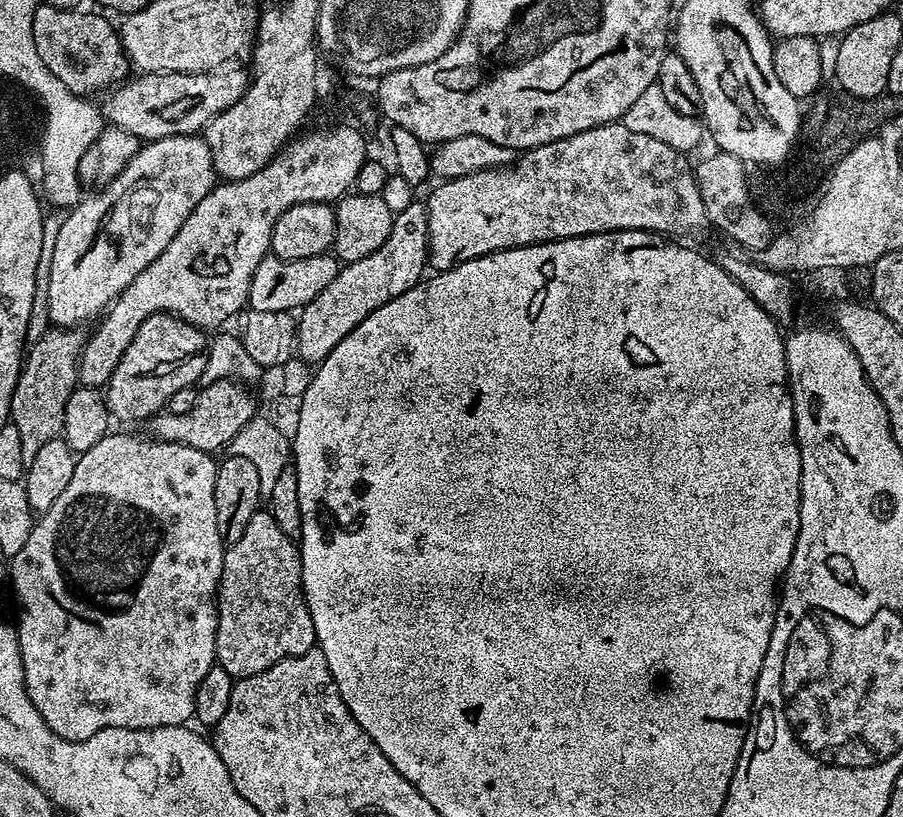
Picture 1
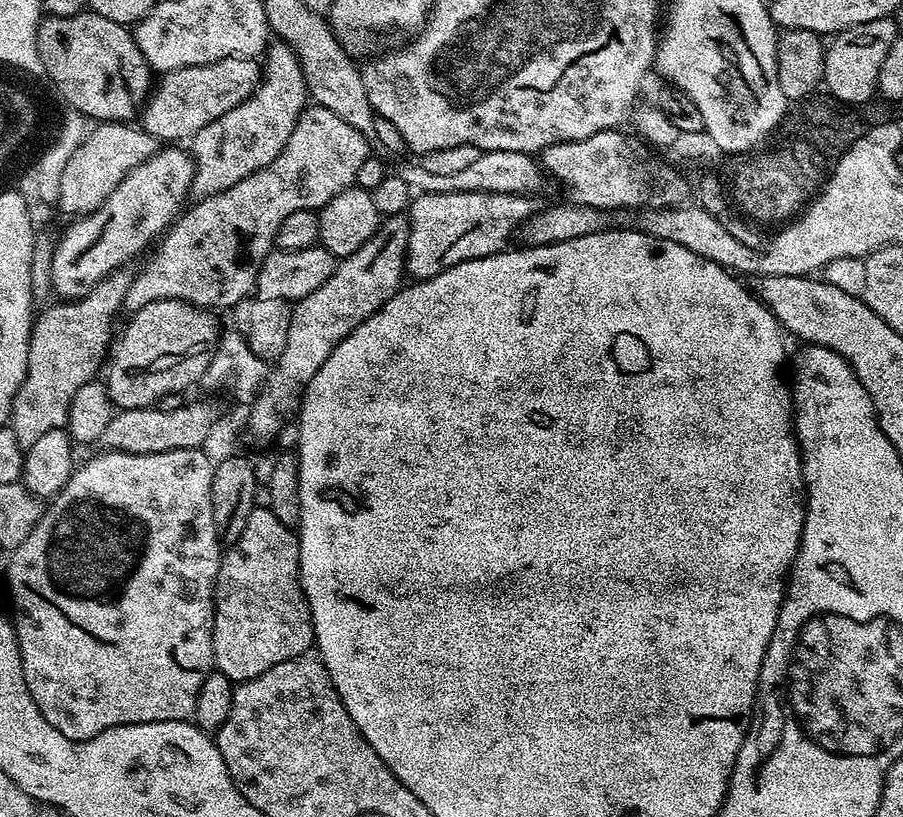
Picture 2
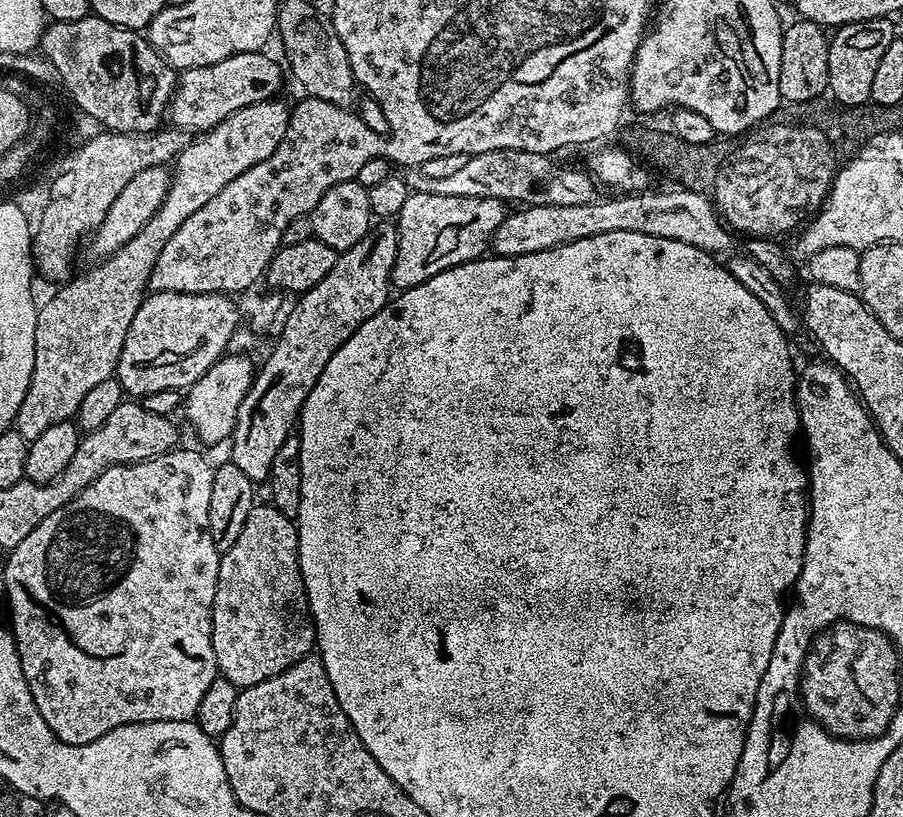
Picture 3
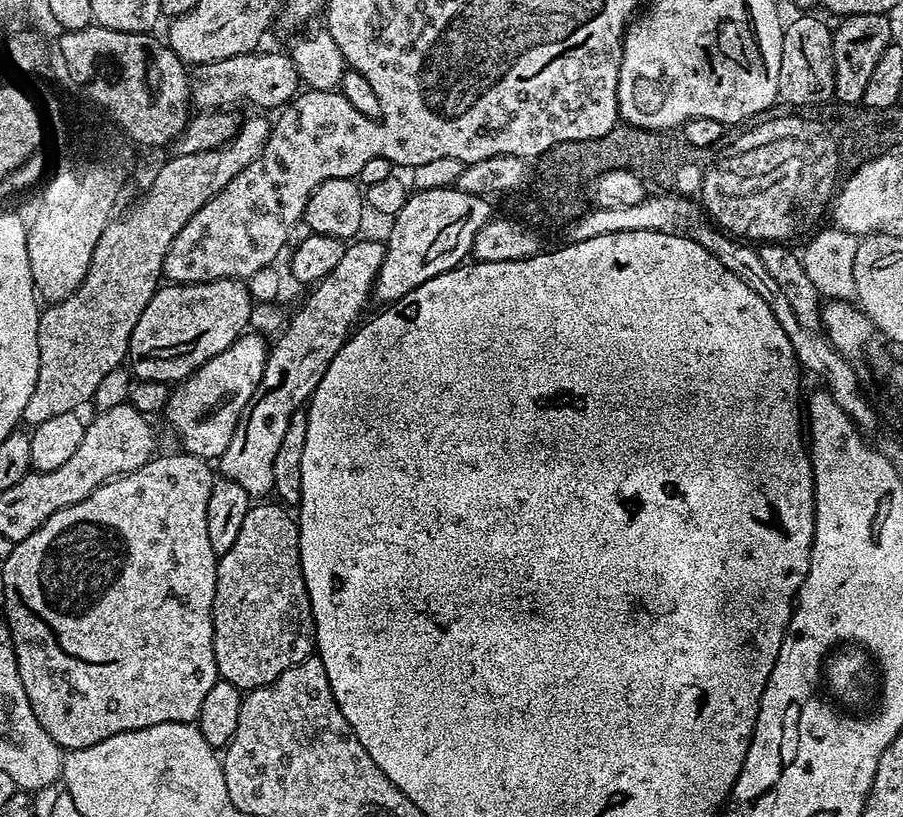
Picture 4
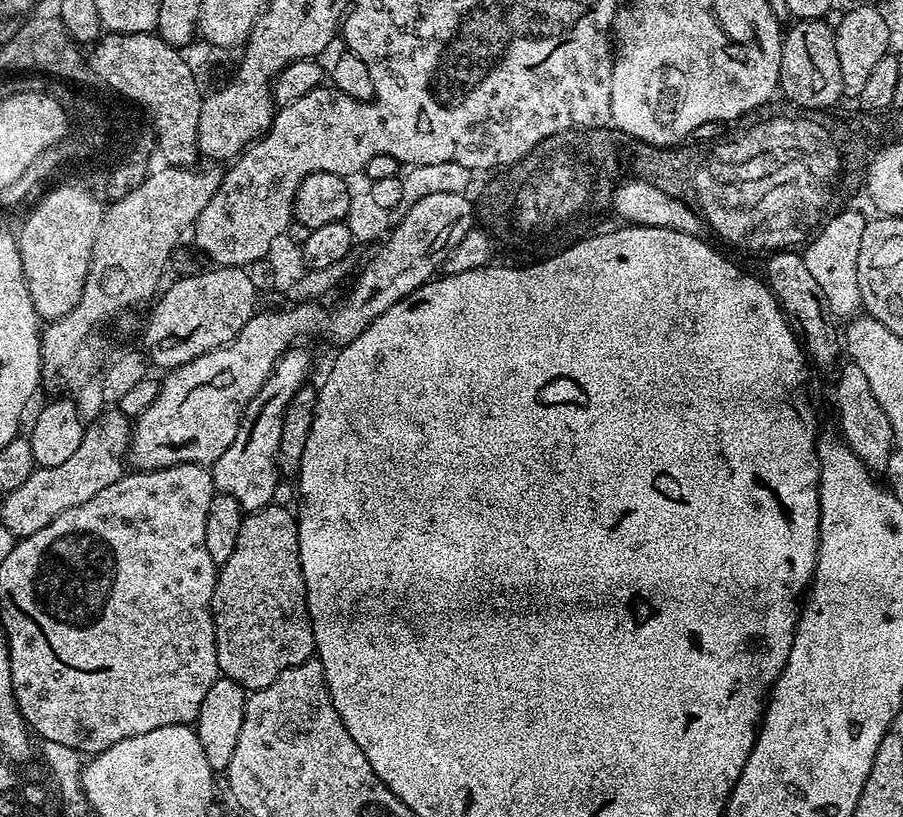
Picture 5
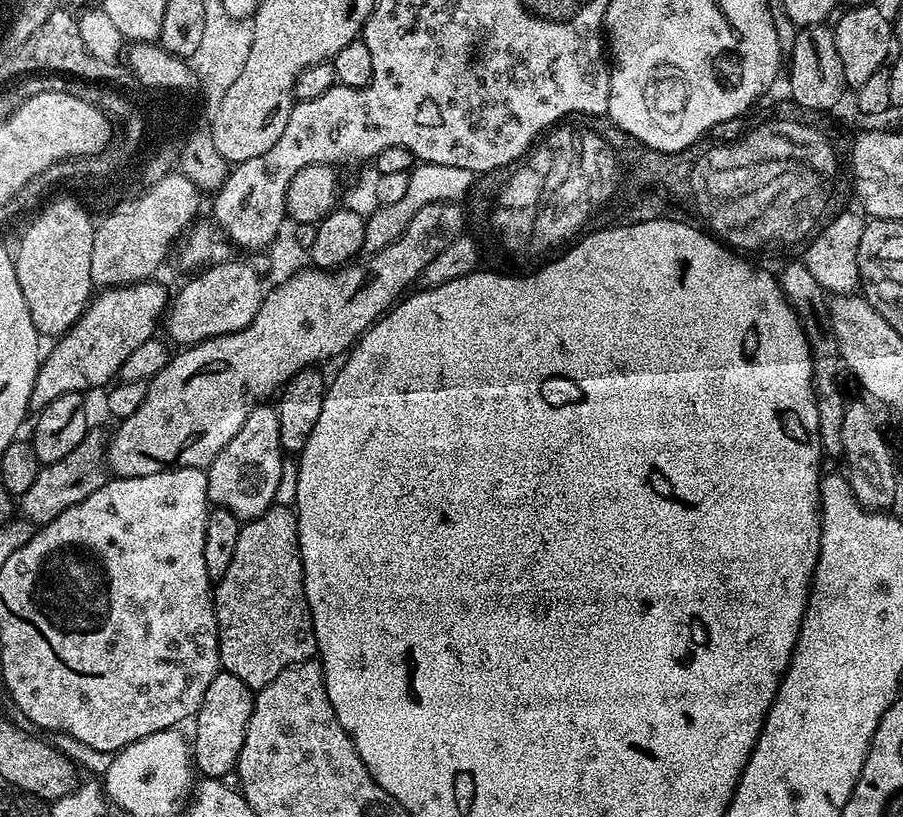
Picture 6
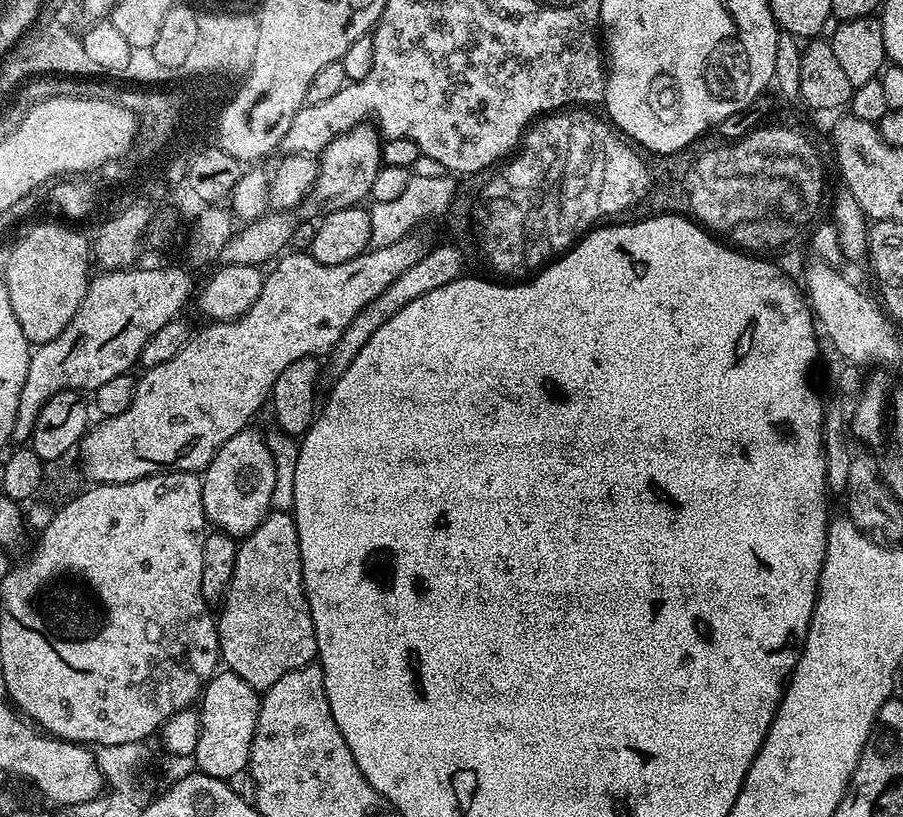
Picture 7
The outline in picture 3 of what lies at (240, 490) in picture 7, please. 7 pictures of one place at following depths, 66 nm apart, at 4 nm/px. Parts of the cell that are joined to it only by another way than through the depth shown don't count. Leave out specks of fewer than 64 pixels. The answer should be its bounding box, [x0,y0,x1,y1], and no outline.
[230,222,398,482]

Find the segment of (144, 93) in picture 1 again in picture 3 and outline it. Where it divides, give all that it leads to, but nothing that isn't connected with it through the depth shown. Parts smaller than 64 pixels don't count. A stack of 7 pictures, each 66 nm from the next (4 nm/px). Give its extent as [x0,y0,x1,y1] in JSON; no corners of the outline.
[167,51,284,134]

